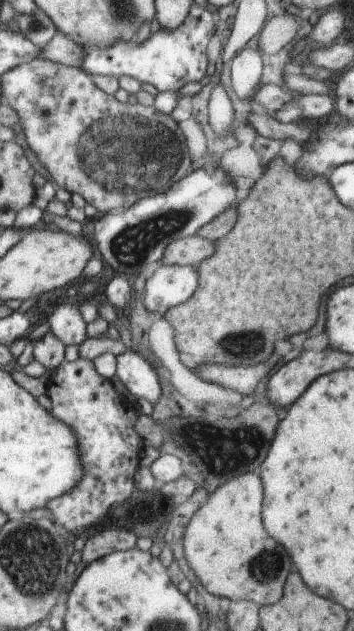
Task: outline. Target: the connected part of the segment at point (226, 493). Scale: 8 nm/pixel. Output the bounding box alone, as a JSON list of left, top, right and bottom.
[182,473,292,606]

